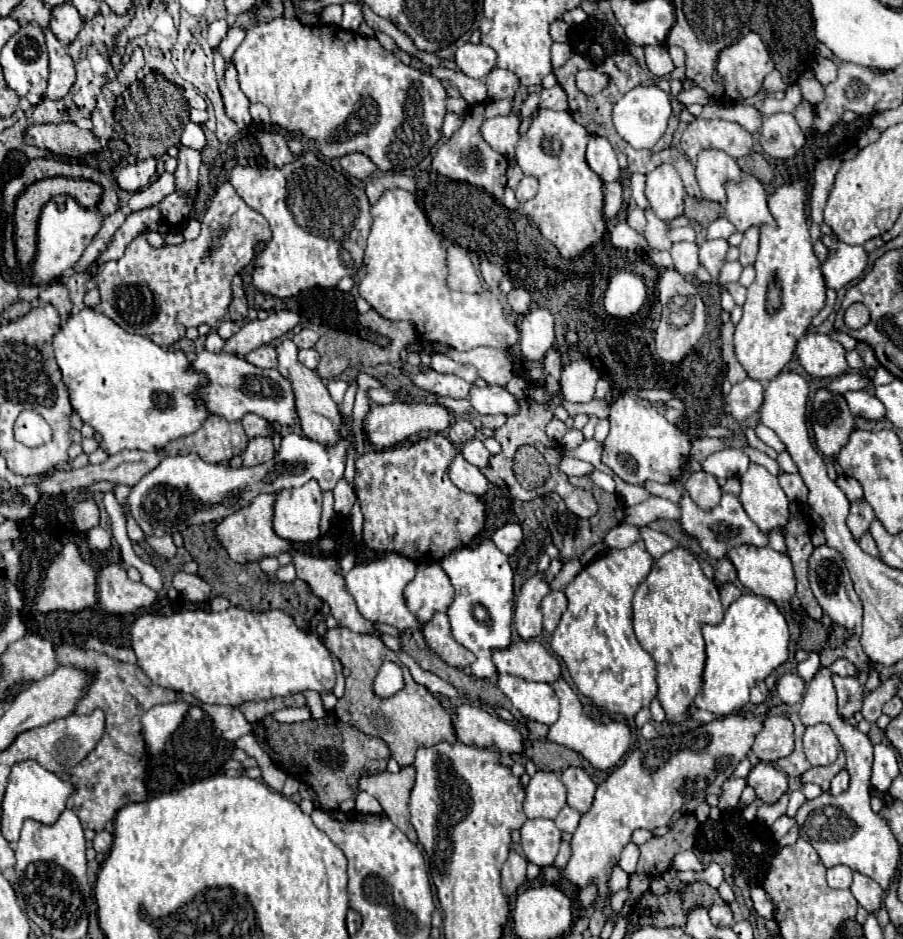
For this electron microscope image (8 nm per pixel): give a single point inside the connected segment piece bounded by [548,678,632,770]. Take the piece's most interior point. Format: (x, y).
(604, 745)

